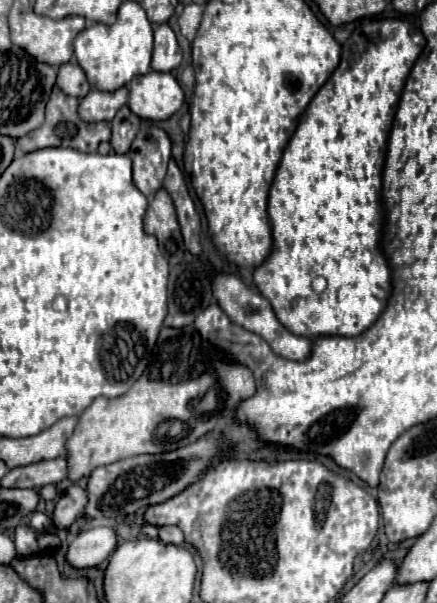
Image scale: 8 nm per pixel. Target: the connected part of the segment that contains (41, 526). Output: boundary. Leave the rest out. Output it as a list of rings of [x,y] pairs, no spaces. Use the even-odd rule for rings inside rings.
[[[32,513],[30,525],[32,525],[32,529],[34,529],[36,533],[44,533],[52,523],[50,523],[50,519],[48,519],[44,513]]]

